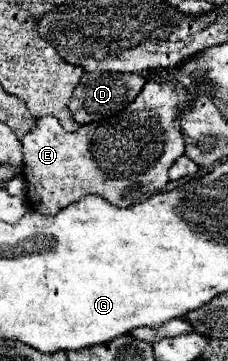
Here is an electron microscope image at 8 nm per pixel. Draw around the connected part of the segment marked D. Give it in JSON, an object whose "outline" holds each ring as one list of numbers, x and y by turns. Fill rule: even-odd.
{"outline":[[84,73,80,79,80,85,76,87,72,99,70,99,70,113,76,123,92,123,100,121,104,117,110,117,122,109,126,109,128,103,136,99,140,89,144,87,148,79,140,73]]}

